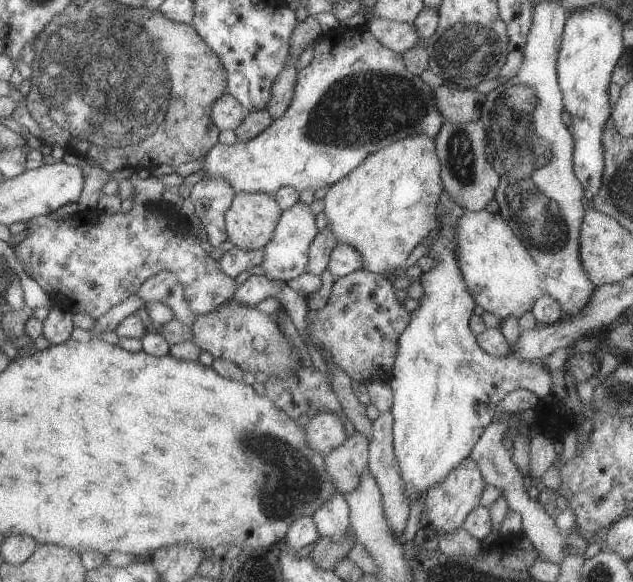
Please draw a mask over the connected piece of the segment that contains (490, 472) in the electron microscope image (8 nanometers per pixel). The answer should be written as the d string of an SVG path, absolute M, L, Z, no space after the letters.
M501 414L482 431L476 444L472 447L470 457L478 466L481 476L486 485L498 487L501 490L501 495L507 502L509 510L516 511L521 515L521 532L532 543L532 546L539 554L541 561L546 561L552 564L559 565L568 555L565 549L566 535L559 531L554 524L553 518L541 508L538 500L530 498L526 493L526 488L522 480L522 474L518 471L518 467L512 462L512 450L506 449L502 445L501 438L506 432L506 428L511 428L508 421L510 420L509 414Z

